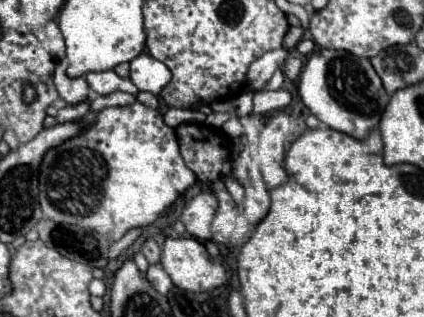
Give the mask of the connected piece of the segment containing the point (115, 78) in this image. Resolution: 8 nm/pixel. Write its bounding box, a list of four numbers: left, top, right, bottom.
[86,71,138,95]

